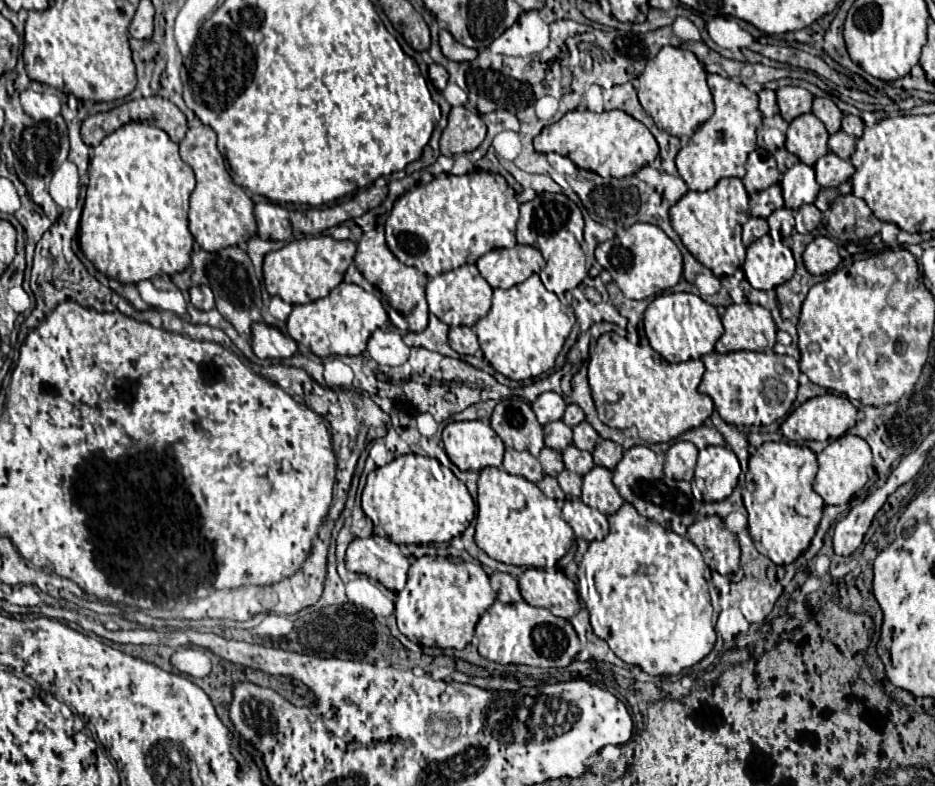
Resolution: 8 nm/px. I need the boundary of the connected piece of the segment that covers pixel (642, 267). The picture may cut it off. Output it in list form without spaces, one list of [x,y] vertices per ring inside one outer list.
[[[632,224],[624,236],[606,240],[596,248],[598,264],[612,274],[622,294],[632,300],[652,298],[678,284],[683,273],[683,256],[678,246],[654,224]]]

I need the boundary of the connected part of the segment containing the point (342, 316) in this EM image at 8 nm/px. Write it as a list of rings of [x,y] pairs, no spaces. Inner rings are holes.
[[[342,282],[326,298],[320,298],[310,304],[294,306],[288,316],[288,334],[298,342],[310,348],[320,358],[326,356],[358,356],[366,350],[366,342],[376,328],[388,326],[388,314],[382,302],[356,284]]]

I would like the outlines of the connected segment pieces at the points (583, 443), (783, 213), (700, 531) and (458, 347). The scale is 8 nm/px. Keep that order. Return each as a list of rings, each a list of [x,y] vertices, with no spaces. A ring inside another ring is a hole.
[[[580,422],[578,426],[574,426],[574,446],[576,448],[592,452],[596,442],[598,442],[598,432],[588,422]]]
[[[780,208],[772,212],[770,218],[767,218],[769,225],[769,235],[775,244],[784,244],[788,246],[786,238],[791,236],[794,230],[794,216],[788,208]]]
[[[706,516],[702,520],[696,520],[688,528],[686,536],[700,548],[704,562],[712,572],[730,574],[738,570],[740,562],[738,538],[724,526],[722,518]]]
[[[468,326],[450,328],[450,332],[448,332],[448,344],[458,354],[476,354],[476,350],[480,348],[476,332],[472,328],[468,328]]]

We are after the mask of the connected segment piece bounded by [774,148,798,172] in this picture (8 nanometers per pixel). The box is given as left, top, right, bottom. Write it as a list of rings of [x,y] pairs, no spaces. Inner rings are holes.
[[[786,148],[776,150],[776,152],[774,152],[774,158],[776,158],[776,162],[778,162],[778,170],[780,170],[780,172],[784,172],[788,166],[792,166],[792,164],[798,162],[798,158],[792,156]]]

